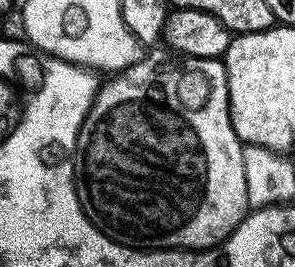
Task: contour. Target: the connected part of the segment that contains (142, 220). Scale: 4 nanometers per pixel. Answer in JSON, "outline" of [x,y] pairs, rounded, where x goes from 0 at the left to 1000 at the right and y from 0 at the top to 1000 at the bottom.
{"outline":[[[559,176],[502,187],[498,206],[481,210],[471,236],[458,236],[437,258],[414,258],[393,277],[386,303],[353,307],[349,326],[332,330],[329,367],[315,375],[315,397],[302,404],[302,427],[288,434],[288,457],[261,509],[261,566],[247,577],[247,682],[268,730],[268,760],[295,805],[295,820],[349,880],[363,880],[380,903],[427,918],[447,933],[732,933],[759,921],[763,903],[797,850],[847,794],[837,745],[837,667],[824,659],[824,536],[803,517],[803,498],[783,461],[776,427],[776,330],[769,326],[769,281],[763,277],[763,232],[749,221],[661,221],[580,206]]]}

